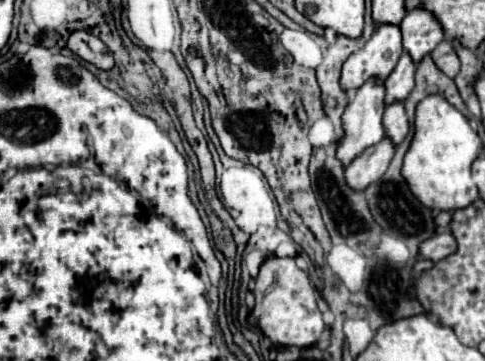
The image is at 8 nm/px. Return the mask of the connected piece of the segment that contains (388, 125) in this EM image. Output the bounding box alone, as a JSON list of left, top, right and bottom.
[383,102,409,146]

